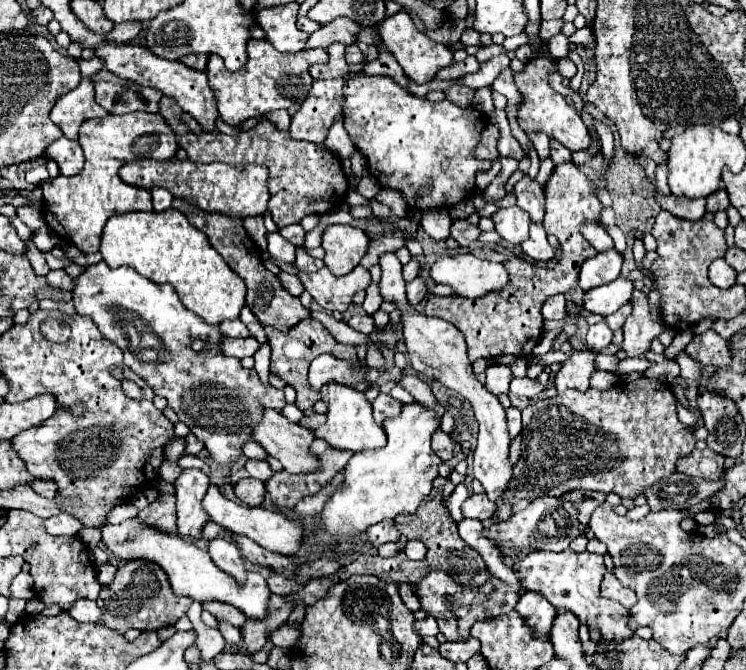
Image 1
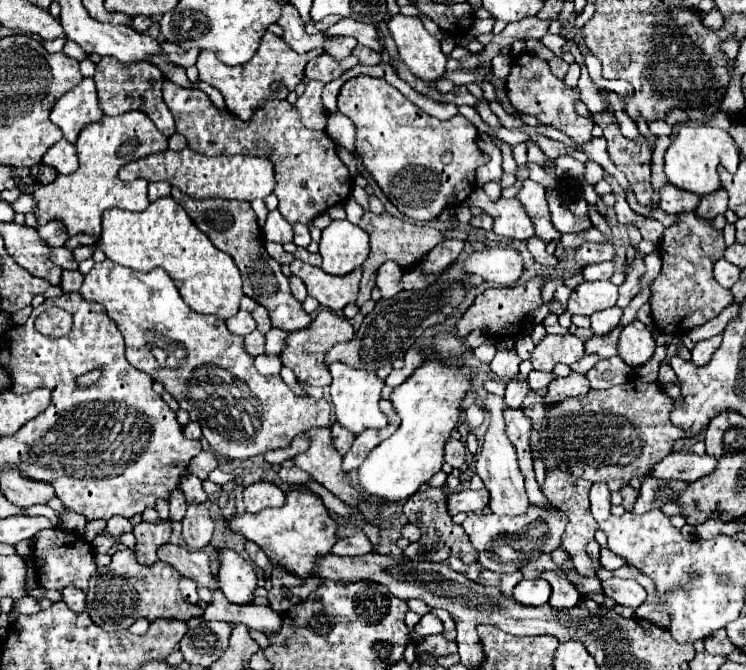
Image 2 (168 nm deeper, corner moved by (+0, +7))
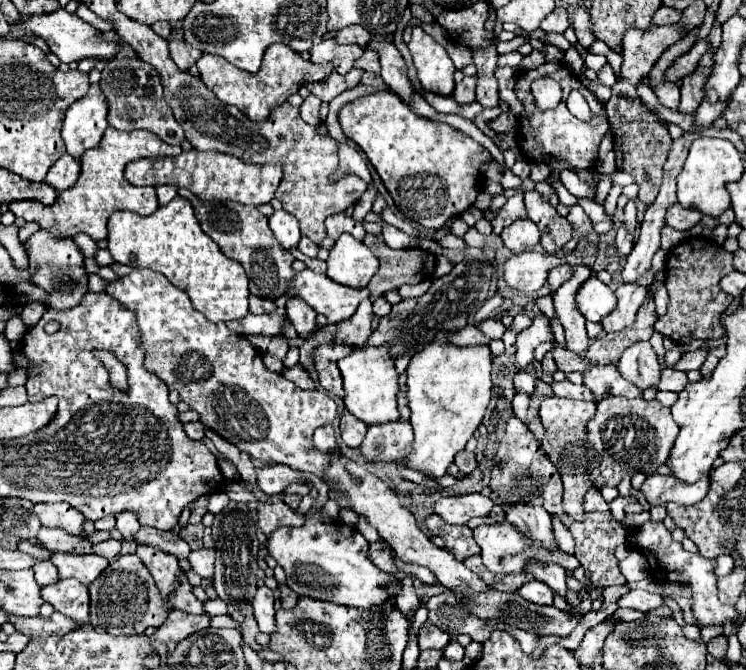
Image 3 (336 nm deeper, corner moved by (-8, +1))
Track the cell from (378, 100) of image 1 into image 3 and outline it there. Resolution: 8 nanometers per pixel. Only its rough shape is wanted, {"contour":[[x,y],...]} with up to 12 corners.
{"contour":[[386,90],[338,112],[396,208],[438,230],[492,156]]}

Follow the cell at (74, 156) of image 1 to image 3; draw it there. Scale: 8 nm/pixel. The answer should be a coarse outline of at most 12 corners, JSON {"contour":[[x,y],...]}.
{"contour":[[66,152],[52,164],[44,182],[60,190],[80,176],[80,162]]}

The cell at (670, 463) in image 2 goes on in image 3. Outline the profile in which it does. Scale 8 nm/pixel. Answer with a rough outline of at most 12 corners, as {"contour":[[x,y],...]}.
{"contour":[[652,474],[642,484],[650,506],[696,504],[706,496],[708,476],[682,484]]}

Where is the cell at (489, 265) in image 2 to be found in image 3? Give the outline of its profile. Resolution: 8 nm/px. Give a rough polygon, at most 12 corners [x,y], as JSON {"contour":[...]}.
{"contour":[[576,252],[514,254],[504,264],[510,288],[532,294],[560,264],[584,264]]}

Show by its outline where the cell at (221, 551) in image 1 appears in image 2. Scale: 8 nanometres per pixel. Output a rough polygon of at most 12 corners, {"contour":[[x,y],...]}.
{"contour":[[222,548],[218,584],[230,602],[252,604],[258,574]]}

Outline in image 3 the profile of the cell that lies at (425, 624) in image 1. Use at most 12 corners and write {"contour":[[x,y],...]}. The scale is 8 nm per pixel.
{"contour":[[426,622],[418,634],[420,650],[442,650],[448,632]]}

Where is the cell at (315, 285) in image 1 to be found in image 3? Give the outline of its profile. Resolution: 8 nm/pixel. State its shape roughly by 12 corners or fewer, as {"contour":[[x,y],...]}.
{"contour":[[302,270],[288,296],[306,300],[330,324],[350,318],[368,288],[340,286]]}

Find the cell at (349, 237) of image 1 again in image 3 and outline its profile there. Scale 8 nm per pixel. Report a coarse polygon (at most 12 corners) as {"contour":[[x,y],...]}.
{"contour":[[342,234],[328,278],[362,288],[378,270],[364,242]]}

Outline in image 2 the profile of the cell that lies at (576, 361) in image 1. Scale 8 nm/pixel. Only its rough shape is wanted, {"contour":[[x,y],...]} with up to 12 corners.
{"contour":[[570,372],[548,386],[544,406],[566,398],[582,398],[590,392],[584,374]]}

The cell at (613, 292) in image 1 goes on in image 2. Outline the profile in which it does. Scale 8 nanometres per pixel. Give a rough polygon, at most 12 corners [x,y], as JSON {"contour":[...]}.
{"contour":[[582,282],[568,298],[568,312],[592,316],[612,308],[618,286]]}

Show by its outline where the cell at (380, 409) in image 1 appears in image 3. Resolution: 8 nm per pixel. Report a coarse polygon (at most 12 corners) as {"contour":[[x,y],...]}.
{"contour":[[409,421],[370,426],[360,452],[366,460],[396,462],[412,442]]}

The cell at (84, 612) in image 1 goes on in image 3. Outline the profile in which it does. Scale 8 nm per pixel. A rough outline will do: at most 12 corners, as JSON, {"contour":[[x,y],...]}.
{"contour":[[74,578],[42,588],[44,602],[88,622],[88,588]]}

